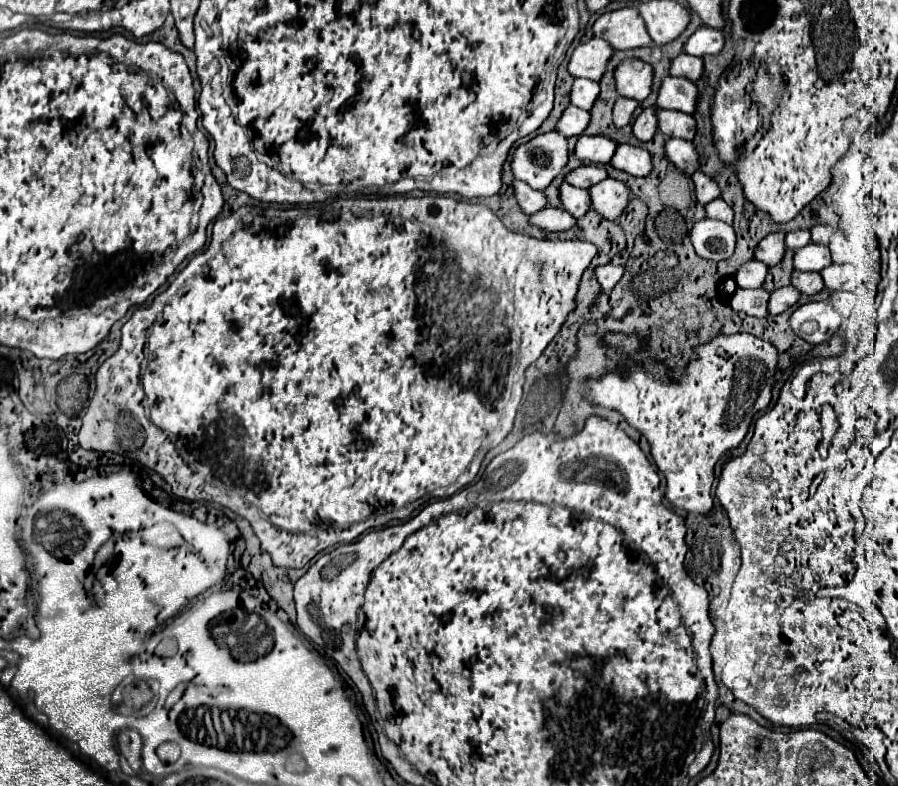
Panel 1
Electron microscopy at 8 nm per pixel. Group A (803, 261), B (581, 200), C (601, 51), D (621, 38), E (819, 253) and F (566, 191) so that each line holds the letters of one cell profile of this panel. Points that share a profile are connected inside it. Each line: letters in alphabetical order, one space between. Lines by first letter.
A E
B F
C
D

